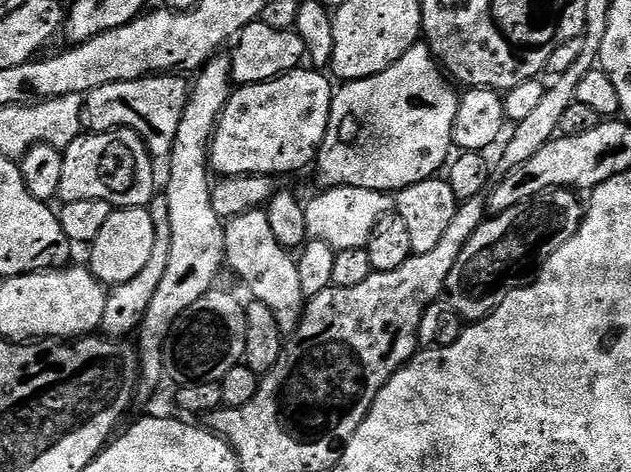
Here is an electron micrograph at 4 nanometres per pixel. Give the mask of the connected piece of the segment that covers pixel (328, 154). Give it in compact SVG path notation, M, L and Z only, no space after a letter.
M418 43L414 47L410 47L410 51L406 51L406 55L402 55L402 59L398 59L398 63L394 63L386 71L382 71L378 75L367 77L361 81L350 81L341 84L332 94L328 130L324 136L323 143L320 144L320 151L316 154L314 162L314 169L320 172L321 186L349 185L350 187L366 187L370 191L395 194L397 191L410 187L414 183L429 181L431 177L437 176L449 164L450 154L454 149L452 132L454 131L454 119L458 115L458 107L460 106L461 99L461 94L459 92L456 93L455 88L457 89L457 86L449 80L445 70L441 68L436 58L433 57L432 50L424 43Z

